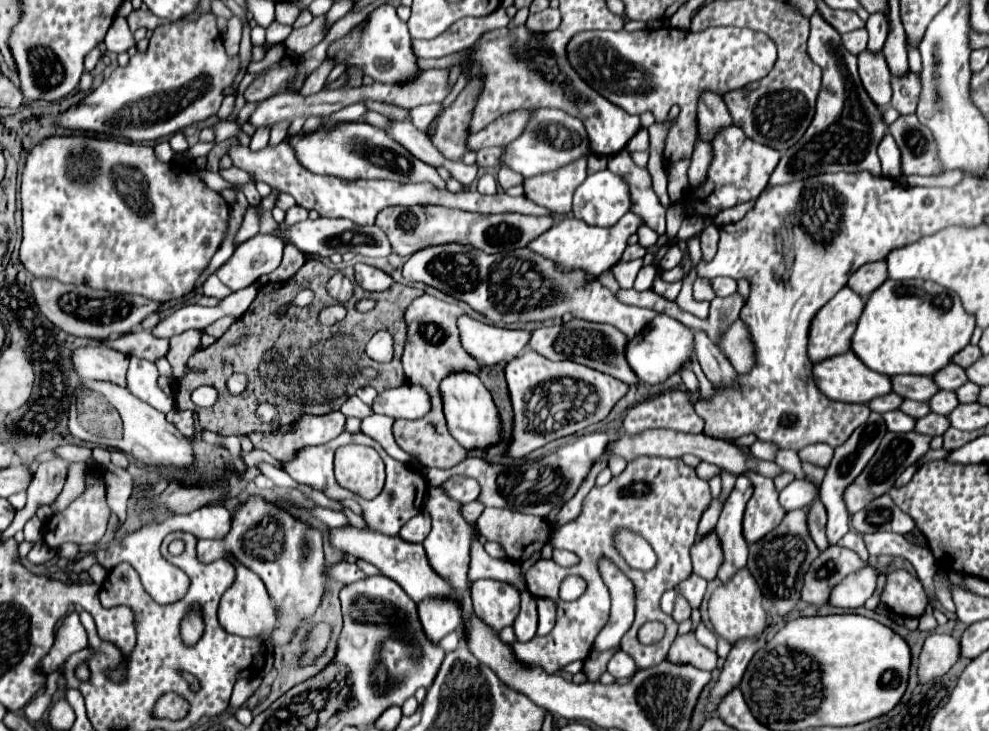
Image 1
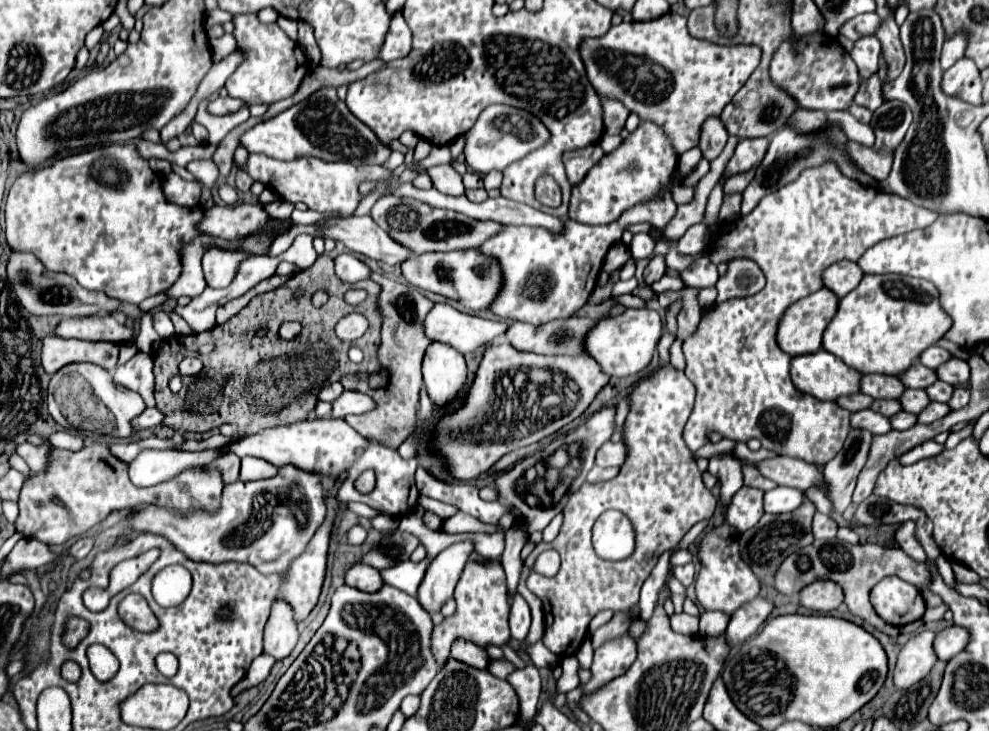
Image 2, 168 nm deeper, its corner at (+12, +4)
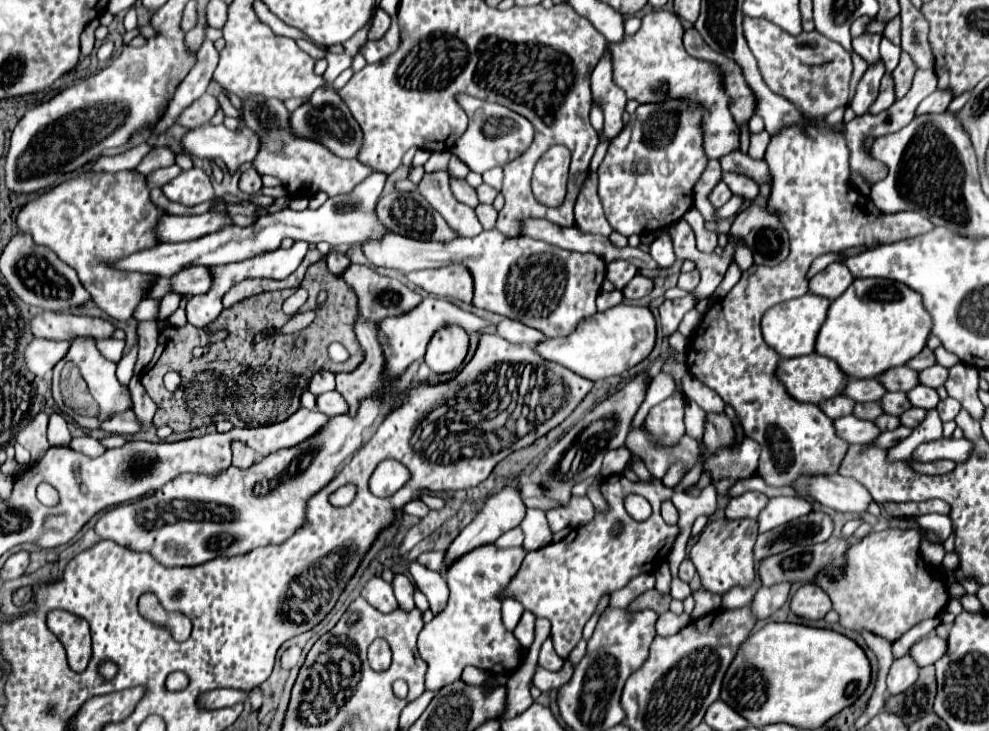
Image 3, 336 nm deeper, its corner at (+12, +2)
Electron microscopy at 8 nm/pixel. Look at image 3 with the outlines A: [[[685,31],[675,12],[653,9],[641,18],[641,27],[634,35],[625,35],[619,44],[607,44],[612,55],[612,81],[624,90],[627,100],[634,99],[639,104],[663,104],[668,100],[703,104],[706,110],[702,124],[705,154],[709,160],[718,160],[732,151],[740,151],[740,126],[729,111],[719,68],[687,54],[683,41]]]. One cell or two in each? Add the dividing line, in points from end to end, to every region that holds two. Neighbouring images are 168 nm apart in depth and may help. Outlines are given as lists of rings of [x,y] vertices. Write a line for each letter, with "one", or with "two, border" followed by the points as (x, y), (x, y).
A: one

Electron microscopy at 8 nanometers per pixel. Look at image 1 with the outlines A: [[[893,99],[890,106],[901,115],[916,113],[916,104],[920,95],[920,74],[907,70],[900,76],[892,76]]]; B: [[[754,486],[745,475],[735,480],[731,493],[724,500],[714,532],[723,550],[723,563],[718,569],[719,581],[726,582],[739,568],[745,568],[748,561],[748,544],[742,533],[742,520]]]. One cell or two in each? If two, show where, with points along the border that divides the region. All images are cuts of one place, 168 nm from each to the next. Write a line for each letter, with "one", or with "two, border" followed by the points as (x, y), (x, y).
A: one
B: one

